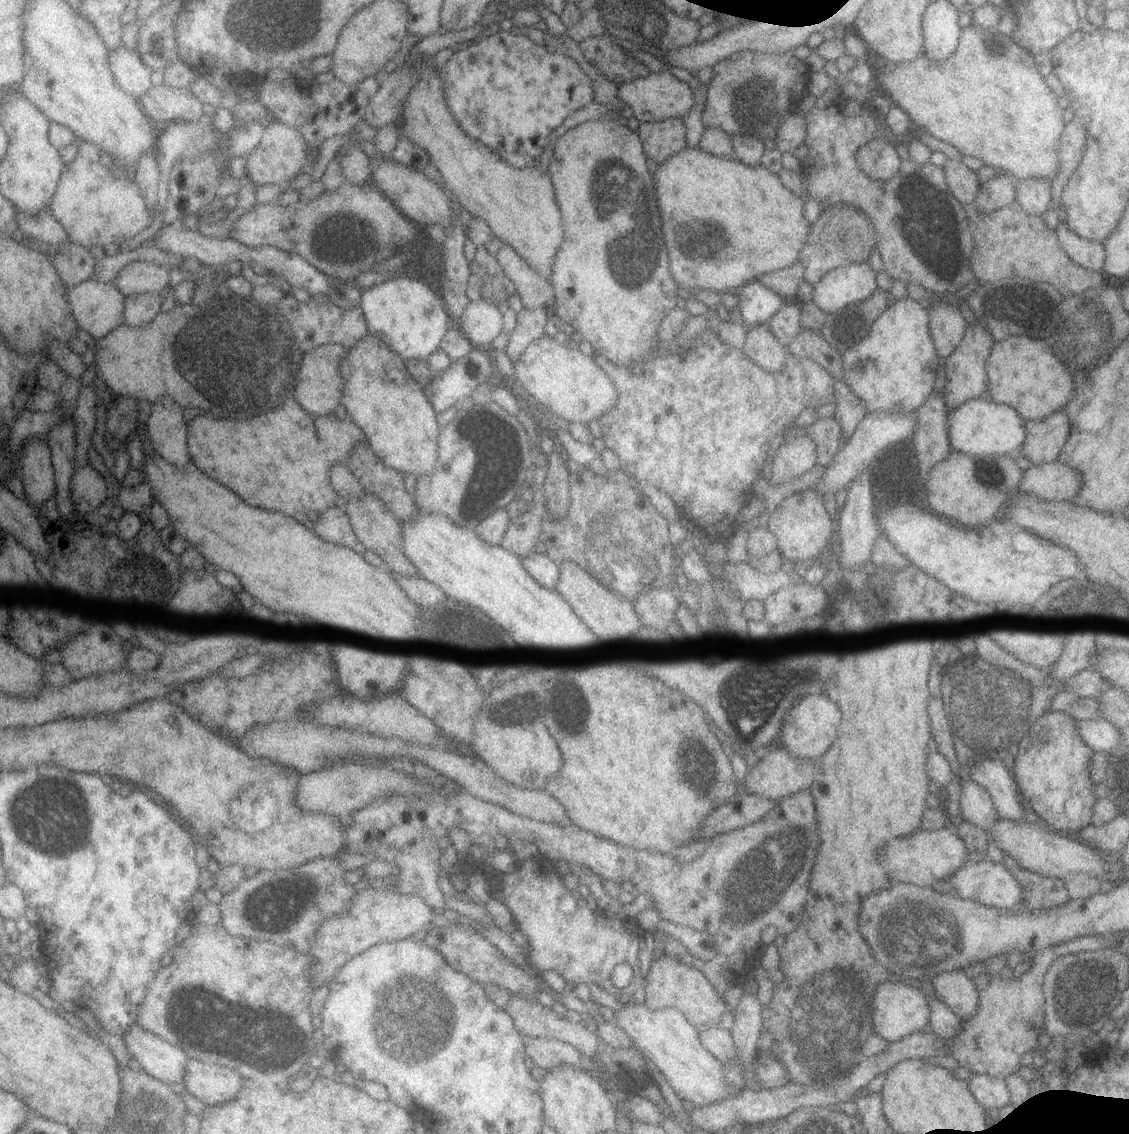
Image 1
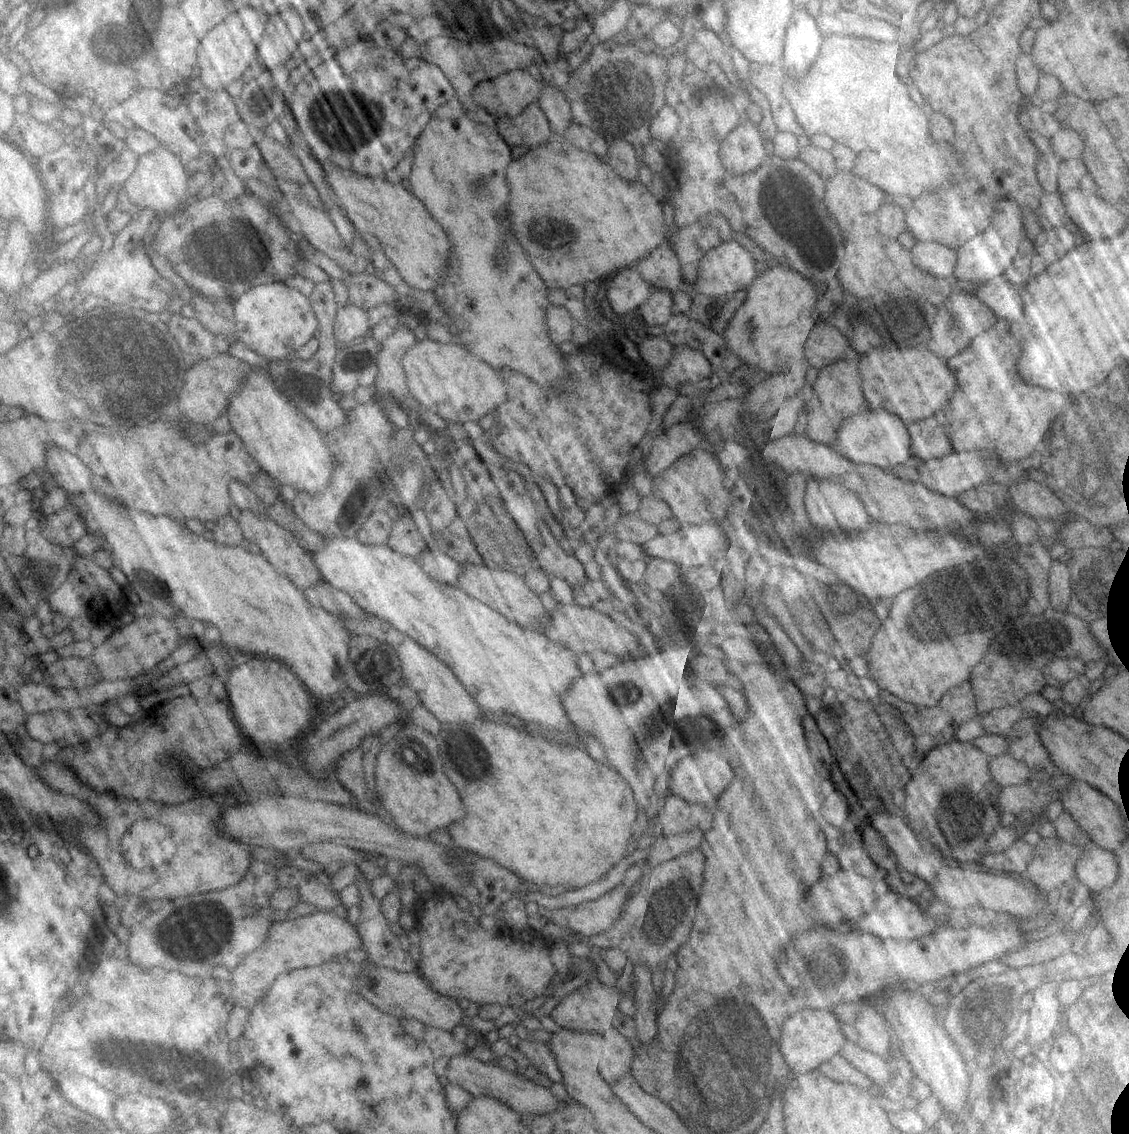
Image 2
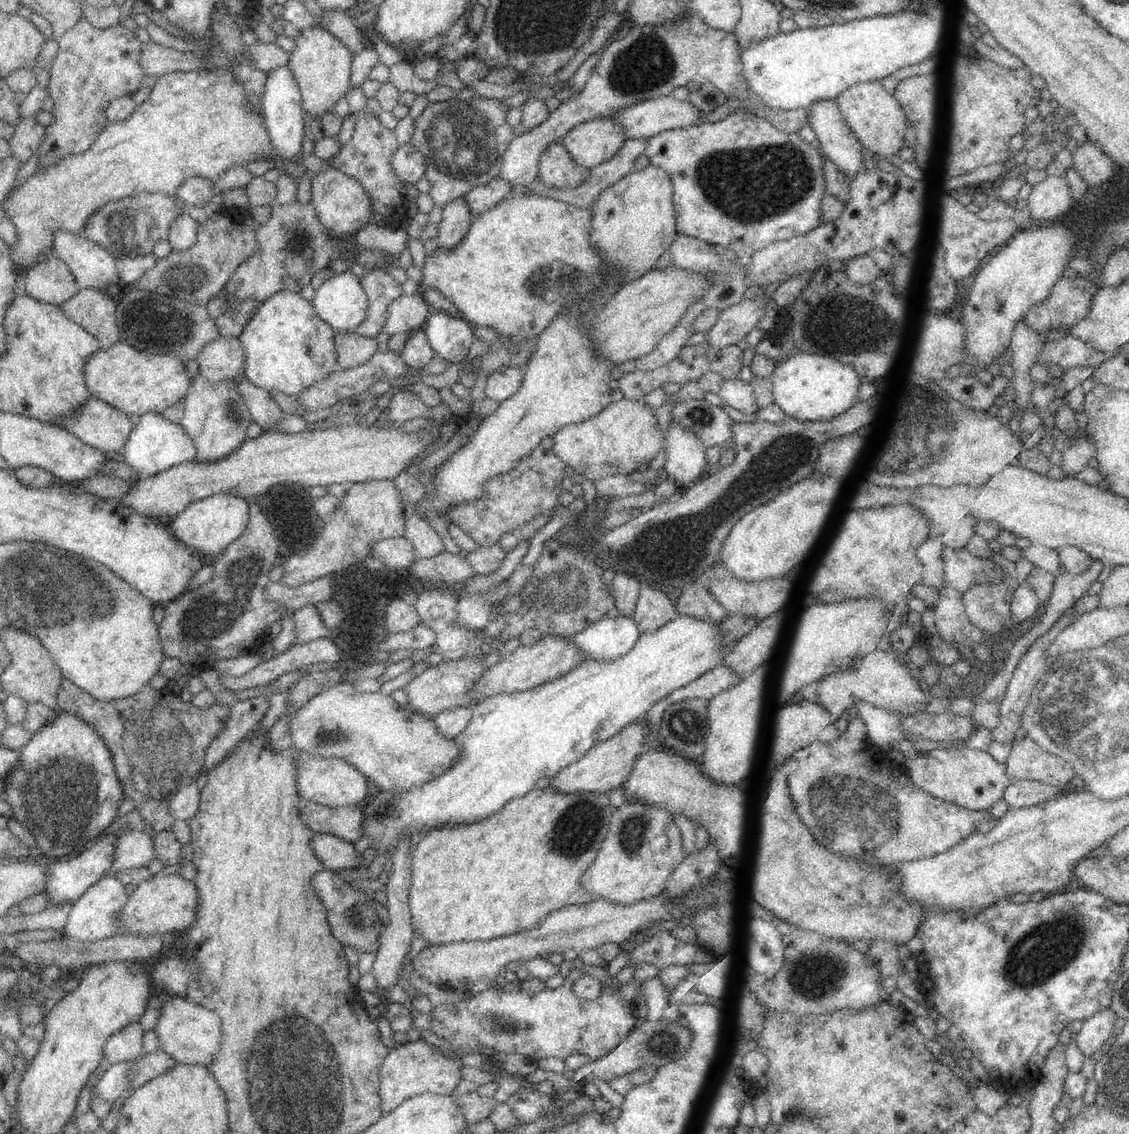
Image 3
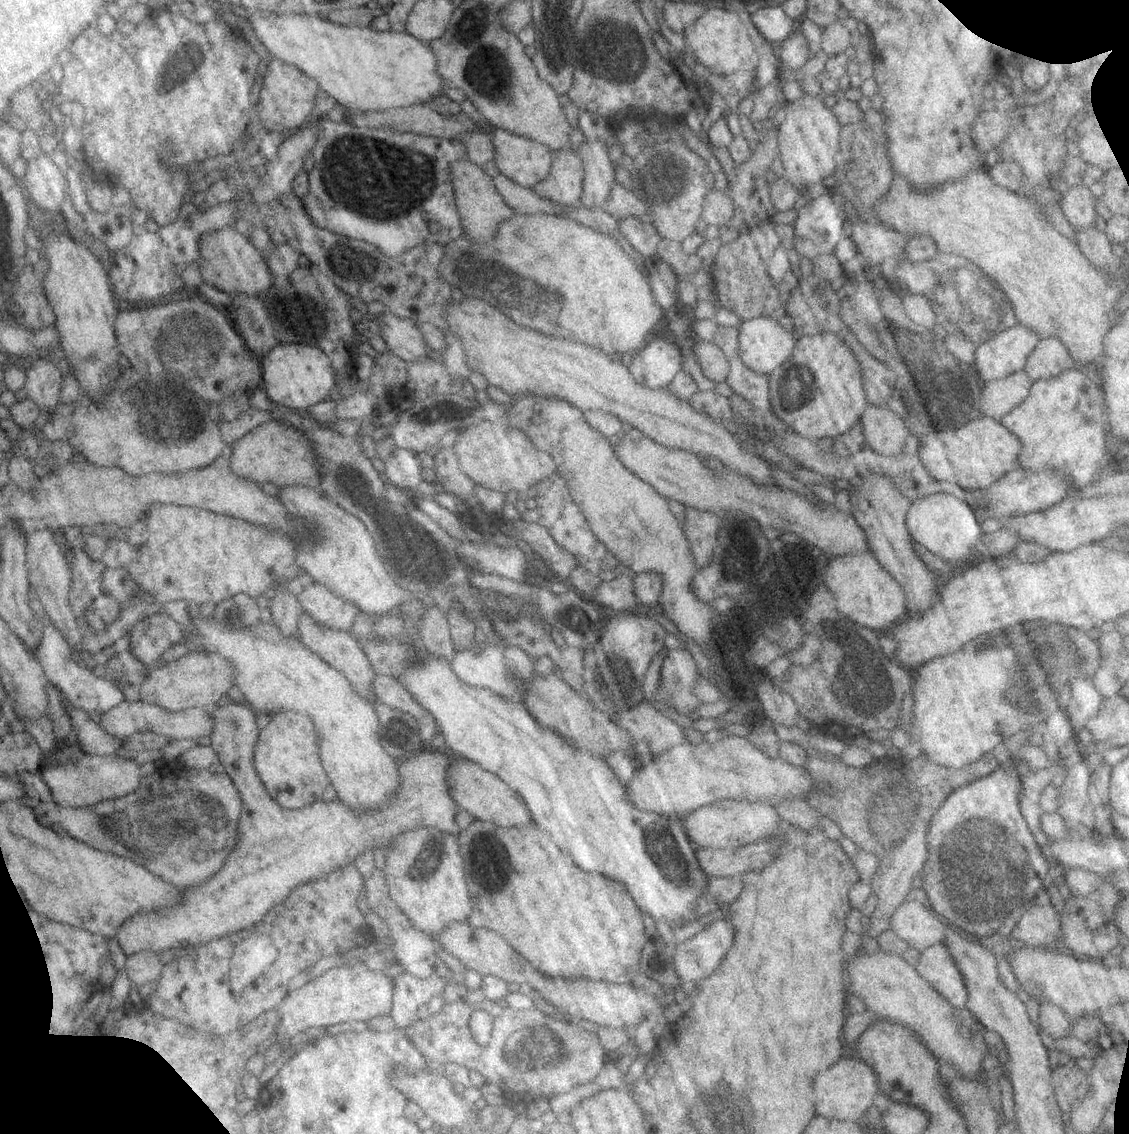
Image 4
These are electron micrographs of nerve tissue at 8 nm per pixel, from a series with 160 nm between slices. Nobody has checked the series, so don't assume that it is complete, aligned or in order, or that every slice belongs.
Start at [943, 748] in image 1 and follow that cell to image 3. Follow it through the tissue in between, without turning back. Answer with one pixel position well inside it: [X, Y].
[244, 717]

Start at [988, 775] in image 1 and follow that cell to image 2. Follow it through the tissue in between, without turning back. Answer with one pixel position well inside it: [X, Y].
[910, 856]

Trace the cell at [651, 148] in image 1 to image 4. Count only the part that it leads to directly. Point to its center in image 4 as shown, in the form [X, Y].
[563, 186]

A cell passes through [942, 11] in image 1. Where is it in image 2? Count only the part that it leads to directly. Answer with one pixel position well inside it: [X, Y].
[802, 38]

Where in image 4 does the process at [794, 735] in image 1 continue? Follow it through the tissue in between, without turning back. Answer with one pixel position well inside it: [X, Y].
[727, 825]

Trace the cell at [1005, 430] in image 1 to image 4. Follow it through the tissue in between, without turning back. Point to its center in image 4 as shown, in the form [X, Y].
[948, 527]

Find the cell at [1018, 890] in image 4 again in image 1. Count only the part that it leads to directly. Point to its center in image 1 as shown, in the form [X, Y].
[1050, 768]

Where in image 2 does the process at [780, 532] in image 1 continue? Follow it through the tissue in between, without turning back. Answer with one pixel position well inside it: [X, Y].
[691, 488]

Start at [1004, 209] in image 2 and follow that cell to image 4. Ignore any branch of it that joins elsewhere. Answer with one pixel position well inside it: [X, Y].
[995, 357]

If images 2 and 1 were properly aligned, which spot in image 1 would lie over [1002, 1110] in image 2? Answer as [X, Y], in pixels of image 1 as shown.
[1104, 1089]

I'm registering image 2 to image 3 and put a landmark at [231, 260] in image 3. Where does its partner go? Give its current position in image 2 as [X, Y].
[841, 227]

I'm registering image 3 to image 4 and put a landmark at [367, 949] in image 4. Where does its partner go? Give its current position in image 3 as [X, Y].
[685, 945]

